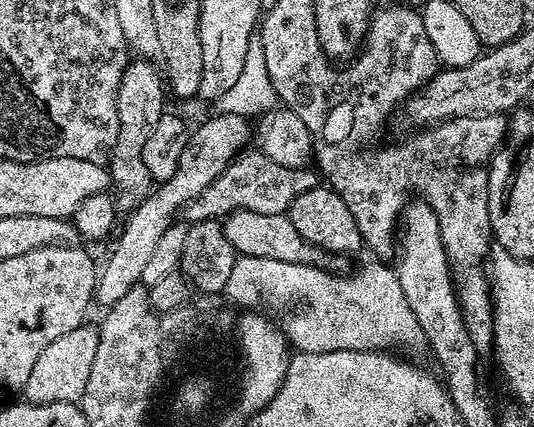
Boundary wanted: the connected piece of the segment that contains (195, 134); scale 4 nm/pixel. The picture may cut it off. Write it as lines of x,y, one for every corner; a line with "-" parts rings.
217,112
214,113
214,118
209,118
206,120
205,123
202,124
201,127
198,128
196,131
195,129
192,131
191,137
189,139
189,143
185,145
183,148
183,156
179,156
179,168
175,168
175,176
171,176
171,180
167,180
166,182
160,183
154,189
152,192
148,194
145,199
142,200
141,203
139,203
138,206
128,215
129,218
125,222
125,227
124,222
123,225
120,227
121,230
121,235
120,230
119,233
116,235
117,238
117,244
113,248
113,252
109,256
109,260
106,262
105,266
104,264
100,267
98,276
97,276
97,288
95,291
95,302
96,305
101,305
101,308
108,308
111,306
114,306
115,303
117,303
119,300
123,298
123,296
127,296
127,292
131,292
131,288
133,286
138,285
138,283
141,282
141,277
143,276
143,267
149,263
151,260
151,255
153,255
154,249
155,249
155,244
159,244
159,236
163,236
163,232
169,225
172,225
172,222
174,221
174,218
178,215
178,212
185,206
187,205
188,202
191,200
195,200
195,196
199,196
199,192
203,192
208,186
212,184
215,179
222,174
222,172
227,168
227,164
230,162
232,158
236,158
238,154
241,153
242,150
246,149
250,145
249,142
249,122
250,119
246,117
244,114
226,114
224,112

